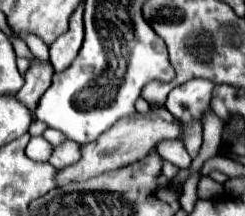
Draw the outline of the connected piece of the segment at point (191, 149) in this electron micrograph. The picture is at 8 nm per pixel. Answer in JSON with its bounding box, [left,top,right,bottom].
[166,79,214,158]

